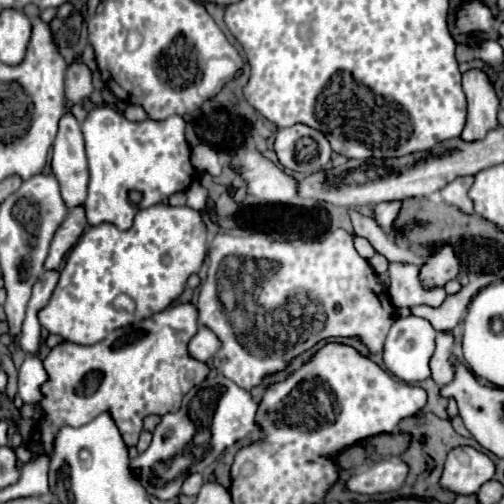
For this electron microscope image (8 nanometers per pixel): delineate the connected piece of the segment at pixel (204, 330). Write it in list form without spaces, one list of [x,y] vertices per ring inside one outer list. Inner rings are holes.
[[[200,325],[198,333],[188,343],[190,355],[196,357],[198,361],[210,361],[218,353],[218,349],[220,349],[220,339],[206,325]]]

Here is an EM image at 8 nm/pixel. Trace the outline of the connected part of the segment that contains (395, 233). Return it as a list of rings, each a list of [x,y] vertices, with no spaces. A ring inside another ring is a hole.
[[[386,201],[386,203],[378,203],[374,207],[374,219],[376,223],[386,231],[386,235],[392,239],[392,241],[402,241],[404,245],[408,247],[414,247],[412,243],[408,243],[402,235],[402,231],[396,227],[396,219],[400,215],[400,209],[402,209],[402,201]]]

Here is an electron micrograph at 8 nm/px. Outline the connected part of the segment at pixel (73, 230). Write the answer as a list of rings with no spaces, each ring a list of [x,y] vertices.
[[[78,205],[74,207],[68,217],[62,221],[62,225],[58,227],[54,239],[52,239],[52,245],[50,245],[50,253],[46,257],[46,263],[44,263],[44,269],[60,269],[62,261],[64,261],[64,255],[76,245],[78,237],[82,235],[82,231],[86,229],[86,213],[84,213],[84,207]]]

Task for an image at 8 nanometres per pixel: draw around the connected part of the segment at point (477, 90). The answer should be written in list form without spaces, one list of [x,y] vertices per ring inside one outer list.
[[[468,69],[462,75],[462,87],[468,97],[468,121],[462,131],[462,139],[480,141],[490,129],[498,127],[500,99],[482,69]]]

